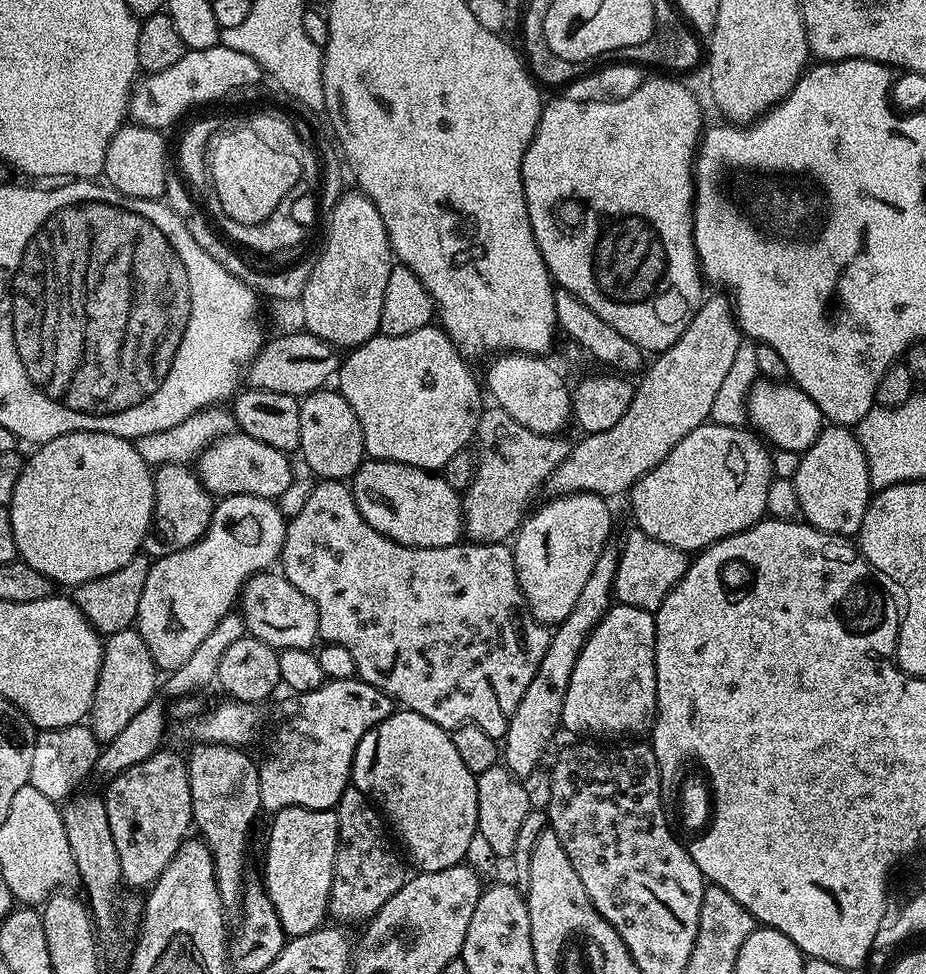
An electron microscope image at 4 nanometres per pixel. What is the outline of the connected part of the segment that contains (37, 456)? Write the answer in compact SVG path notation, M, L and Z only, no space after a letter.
M71 432L48 440L33 452L36 453L32 457L30 455L27 457L22 474L18 478L18 486L14 486L12 502L8 508L14 526L14 542L18 542L20 551L19 559L23 560L25 564L34 566L34 570L38 570L38 574L42 574L56 586L85 584L94 578L114 574L114 570L122 570L122 566L126 566L126 562L133 560L143 549L148 527L152 525L152 511L154 510L154 486L152 485L154 472L150 465L144 461L142 454L138 454L135 443L122 436L105 432Z

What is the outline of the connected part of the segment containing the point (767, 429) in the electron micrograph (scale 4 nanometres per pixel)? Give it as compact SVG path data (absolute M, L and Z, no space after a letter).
M757 379L756 383L748 389L746 407L751 427L773 449L781 448L782 451L793 452L793 454L805 452L810 446L814 446L820 429L826 424L824 415L818 410L816 403L791 382Z

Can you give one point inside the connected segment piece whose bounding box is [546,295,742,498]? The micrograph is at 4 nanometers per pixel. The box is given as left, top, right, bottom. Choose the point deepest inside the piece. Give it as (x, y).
(676, 395)

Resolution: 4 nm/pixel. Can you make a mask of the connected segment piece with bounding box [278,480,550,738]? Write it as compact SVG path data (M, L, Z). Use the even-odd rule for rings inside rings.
M320 480L313 486L312 493L305 498L304 505L297 510L296 517L293 520L291 517L287 521L278 564L284 577L294 586L298 586L298 590L302 590L302 594L306 594L310 602L314 602L320 615L319 639L345 647L354 658L356 676L359 679L384 692L401 709L422 714L422 718L430 718L430 722L434 722L442 729L451 730L462 724L473 724L482 726L486 734L503 738L510 726L514 710L518 710L518 702L522 702L522 694L526 694L526 686L530 686L530 678L534 678L534 670L538 670L542 662L542 654L546 654L550 635L549 629L534 619L524 600L516 577L516 563L512 557L511 547L507 543L457 542L445 548L415 548L399 544L378 534L378 530L374 530L374 526L370 526L370 522L362 518L352 497L352 489L347 483L338 480Z

